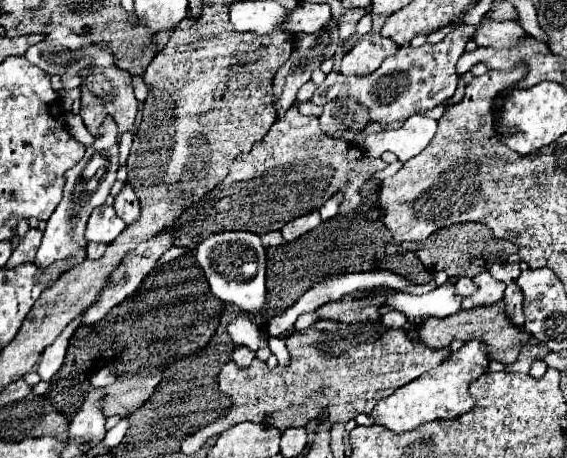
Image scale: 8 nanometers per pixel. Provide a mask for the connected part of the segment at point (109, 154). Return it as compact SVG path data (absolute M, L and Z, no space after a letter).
M106 116L98 128L98 134L94 134L94 144L86 146L84 158L66 172L62 202L48 218L42 244L36 254L36 264L40 268L46 268L56 260L68 260L68 266L72 268L86 258L86 254L82 252L88 244L88 240L84 238L86 220L94 208L106 202L110 194L110 186L116 180L116 170L118 170L118 126L112 116Z

